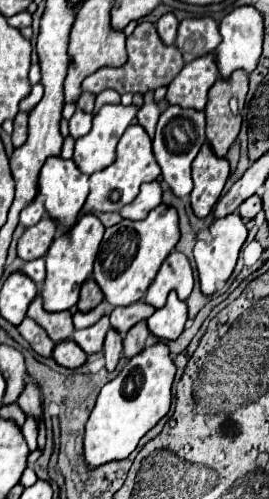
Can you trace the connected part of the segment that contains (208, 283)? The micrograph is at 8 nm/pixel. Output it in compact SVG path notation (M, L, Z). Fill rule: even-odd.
M233 213L233 215L225 215L223 219L215 219L209 225L209 235L211 237L207 237L207 239L197 239L197 243L193 247L193 255L195 255L195 263L197 263L197 271L199 271L199 281L201 281L201 291L205 295L215 293L231 277L231 273L237 265L239 249L247 239L247 227L245 227L243 219L239 219L239 215Z

